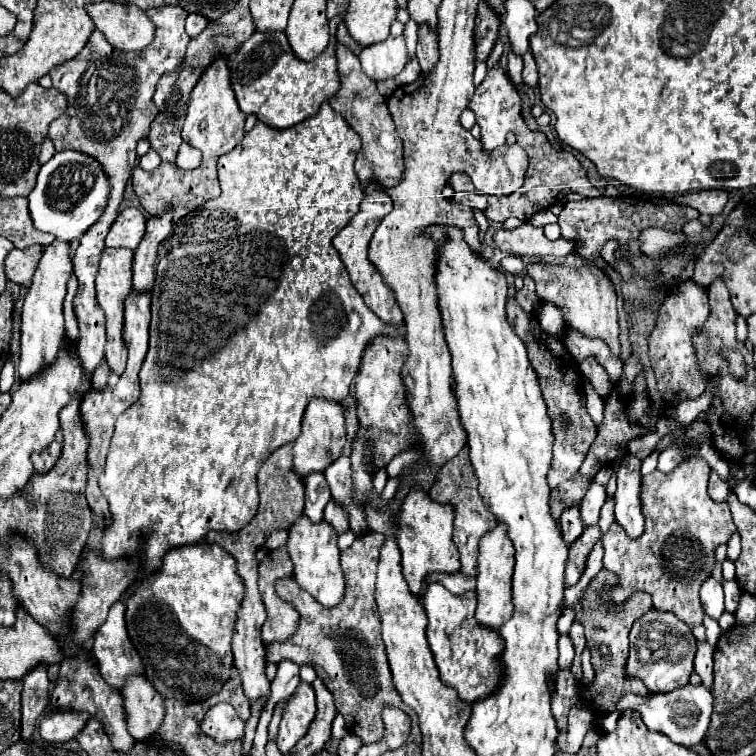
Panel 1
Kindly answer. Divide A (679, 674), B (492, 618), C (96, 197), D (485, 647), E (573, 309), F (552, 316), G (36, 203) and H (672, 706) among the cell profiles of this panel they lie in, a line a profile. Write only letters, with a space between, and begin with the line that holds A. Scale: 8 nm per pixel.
A
B
C G
D
E
F
H

